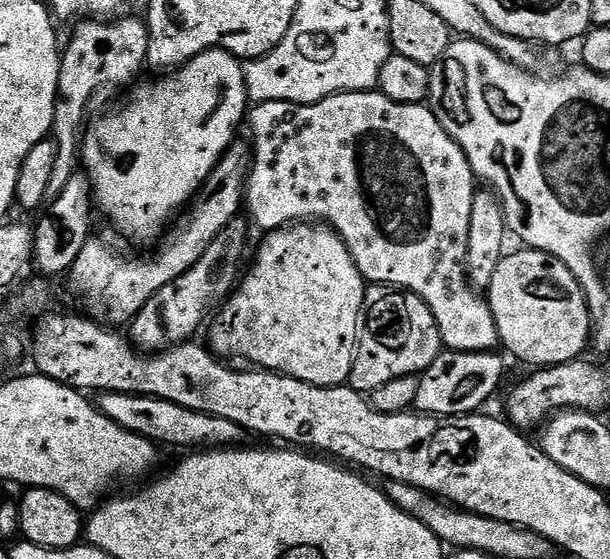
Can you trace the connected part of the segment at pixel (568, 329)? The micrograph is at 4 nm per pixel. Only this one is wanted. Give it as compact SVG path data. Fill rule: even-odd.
M529 247L519 250L519 253L507 252L503 256L496 267L496 275L492 275L488 290L488 304L498 328L501 348L534 365L530 367L549 367L579 360L590 345L590 312L586 306L586 296L582 294L582 286L568 266L550 253Z

